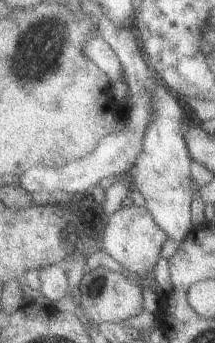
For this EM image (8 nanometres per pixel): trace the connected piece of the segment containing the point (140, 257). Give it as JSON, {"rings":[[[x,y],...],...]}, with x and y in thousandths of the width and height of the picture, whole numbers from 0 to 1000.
{"rings":[[[577,601],[558,606],[484,671],[484,723],[591,793],[679,816],[753,752],[753,723],[781,706],[772,671],[735,653],[688,601]]]}

